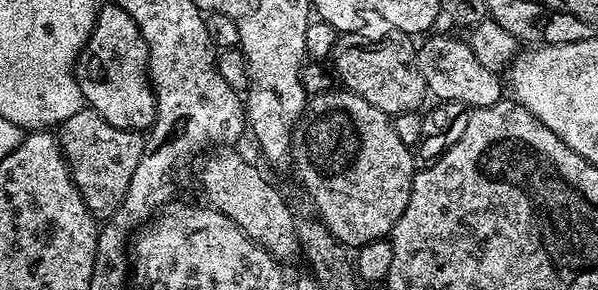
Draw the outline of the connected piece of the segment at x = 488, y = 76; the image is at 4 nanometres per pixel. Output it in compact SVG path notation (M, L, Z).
M428 36L424 45L418 46L419 74L428 94L431 93L439 101L456 101L465 103L471 109L489 107L504 96L499 77L485 67L481 67L481 59L471 50L466 40L455 37Z

